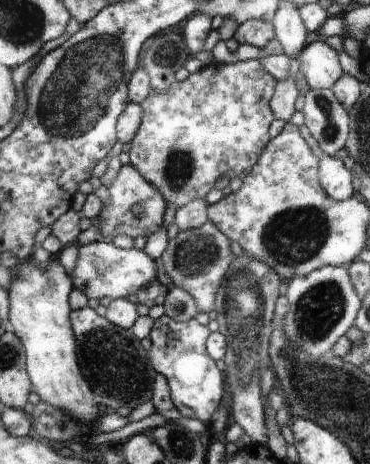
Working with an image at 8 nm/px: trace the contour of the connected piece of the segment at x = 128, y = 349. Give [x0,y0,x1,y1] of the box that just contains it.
[70,306,158,412]

